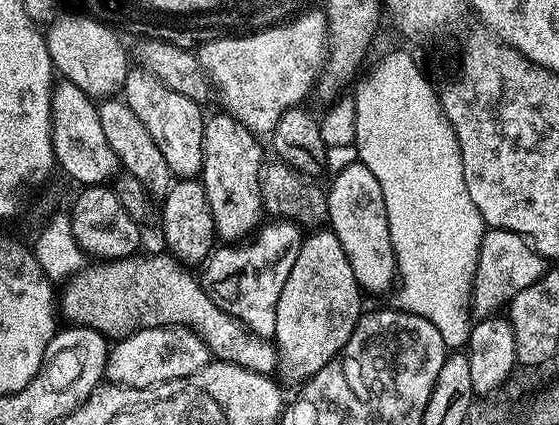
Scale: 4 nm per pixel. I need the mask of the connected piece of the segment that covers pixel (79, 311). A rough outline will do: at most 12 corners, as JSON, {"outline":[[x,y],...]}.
{"outline":[[174,256],[79,269],[61,316],[112,341],[187,328],[216,360],[275,372],[275,345]]}

